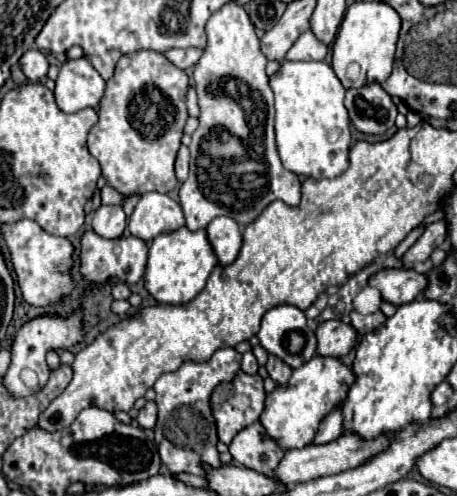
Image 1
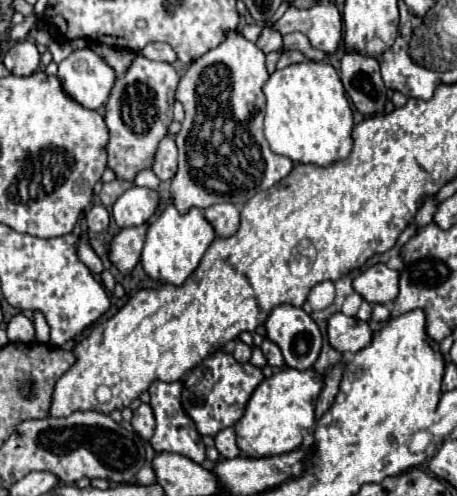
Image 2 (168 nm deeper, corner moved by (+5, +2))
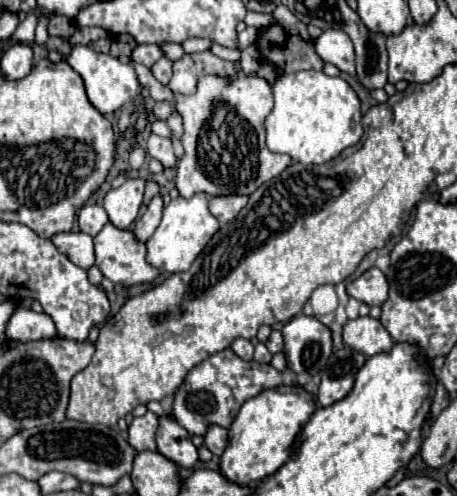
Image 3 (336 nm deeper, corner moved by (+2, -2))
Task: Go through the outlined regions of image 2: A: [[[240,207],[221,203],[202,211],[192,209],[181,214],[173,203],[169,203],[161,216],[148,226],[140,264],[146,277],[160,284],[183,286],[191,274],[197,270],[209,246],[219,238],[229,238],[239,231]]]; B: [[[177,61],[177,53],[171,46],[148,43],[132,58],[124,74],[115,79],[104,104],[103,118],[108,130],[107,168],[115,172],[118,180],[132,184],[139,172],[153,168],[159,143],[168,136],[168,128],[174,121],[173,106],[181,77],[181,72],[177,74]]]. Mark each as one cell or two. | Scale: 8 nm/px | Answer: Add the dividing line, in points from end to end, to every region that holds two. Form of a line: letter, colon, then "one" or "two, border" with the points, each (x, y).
A: two, border (203, 211), (203, 217), (213, 229), (216, 238)
B: two, border (140, 53), (150, 59), (167, 61), (174, 65)

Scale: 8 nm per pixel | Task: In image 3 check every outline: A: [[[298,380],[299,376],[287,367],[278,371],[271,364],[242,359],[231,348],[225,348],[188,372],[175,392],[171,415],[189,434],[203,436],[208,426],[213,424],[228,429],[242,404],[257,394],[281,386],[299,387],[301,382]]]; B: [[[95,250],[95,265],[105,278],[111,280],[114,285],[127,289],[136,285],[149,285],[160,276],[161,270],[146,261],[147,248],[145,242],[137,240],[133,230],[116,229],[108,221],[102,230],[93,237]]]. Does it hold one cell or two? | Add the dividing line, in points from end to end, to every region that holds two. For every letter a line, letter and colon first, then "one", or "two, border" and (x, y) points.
A: one
B: one

